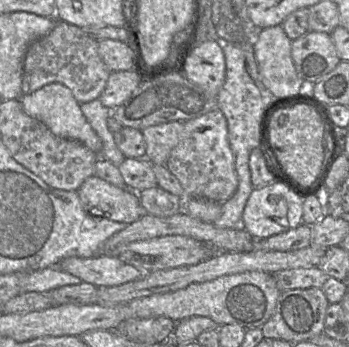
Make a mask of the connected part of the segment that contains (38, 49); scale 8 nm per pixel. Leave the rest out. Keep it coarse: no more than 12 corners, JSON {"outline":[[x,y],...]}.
{"outline":[[56,21],[27,50],[22,94],[50,83],[79,104],[110,70],[98,41]]}

